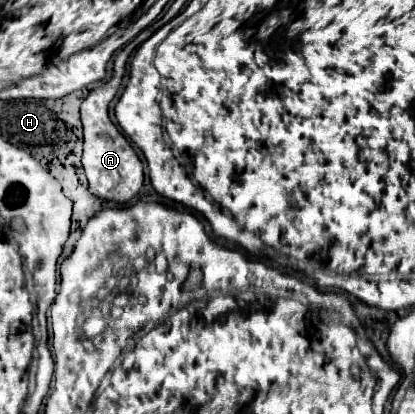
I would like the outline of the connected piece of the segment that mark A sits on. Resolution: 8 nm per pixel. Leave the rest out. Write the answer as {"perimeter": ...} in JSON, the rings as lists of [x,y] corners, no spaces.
{"perimeter":[[[136,37],[134,41],[130,41],[114,59],[114,73],[112,77],[102,83],[100,87],[92,89],[88,93],[88,97],[82,101],[82,125],[84,125],[84,155],[82,155],[82,167],[86,169],[86,177],[90,183],[90,193],[106,199],[106,201],[116,201],[116,203],[126,203],[130,201],[142,187],[144,183],[144,167],[142,161],[138,157],[138,153],[134,151],[134,147],[126,141],[126,137],[116,129],[116,125],[110,121],[108,117],[108,105],[110,101],[116,97],[120,85],[122,85],[122,77],[126,73],[126,63],[130,59],[130,55],[134,53],[134,49],[138,47],[140,37]]]}

